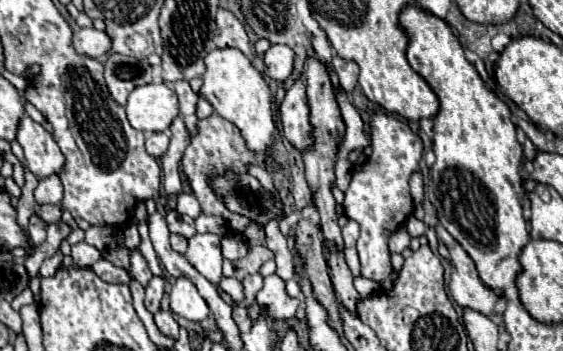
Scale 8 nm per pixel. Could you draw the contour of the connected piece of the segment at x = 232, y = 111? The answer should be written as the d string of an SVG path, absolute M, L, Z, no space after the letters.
M214 49L204 57L206 73L200 95L204 95L214 111L234 123L252 151L270 151L274 121L270 111L270 89L250 59L240 49Z

